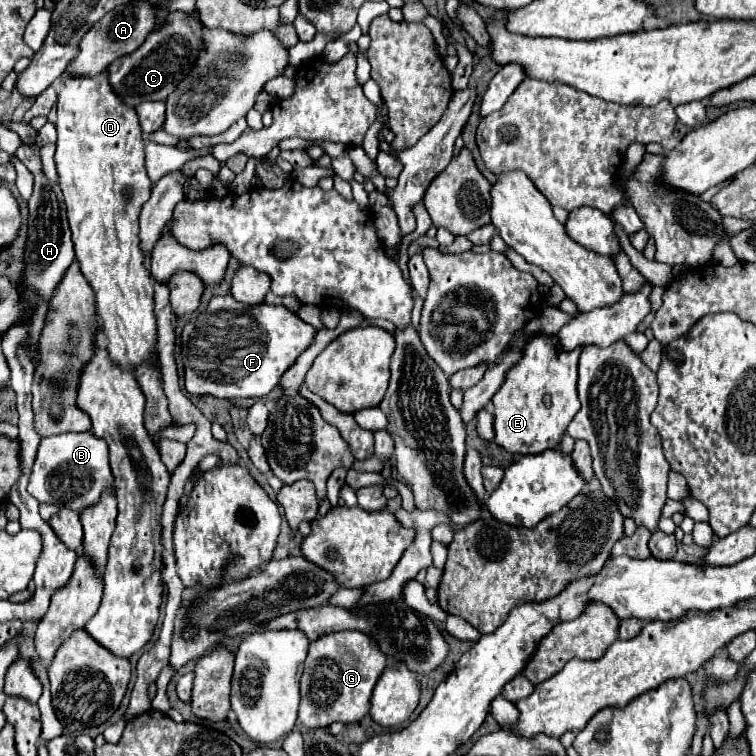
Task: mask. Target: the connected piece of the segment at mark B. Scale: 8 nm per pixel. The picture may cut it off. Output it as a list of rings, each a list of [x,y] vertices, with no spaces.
[[[92,431],[64,433],[56,437],[44,437],[38,447],[38,455],[30,473],[28,493],[40,503],[52,503],[82,513],[86,507],[96,505],[106,491],[114,489],[114,477],[110,469],[110,453],[104,439]]]

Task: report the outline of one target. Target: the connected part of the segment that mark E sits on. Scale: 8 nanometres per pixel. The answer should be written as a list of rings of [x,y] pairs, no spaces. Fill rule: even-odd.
[[[536,333],[532,335],[520,351],[520,361],[512,365],[506,373],[502,387],[492,397],[494,403],[494,429],[496,443],[508,453],[542,453],[560,443],[562,433],[580,409],[576,393],[578,377],[578,357],[580,349],[566,351],[560,349],[556,335]],[[550,395],[552,405],[546,407],[542,397]]]

